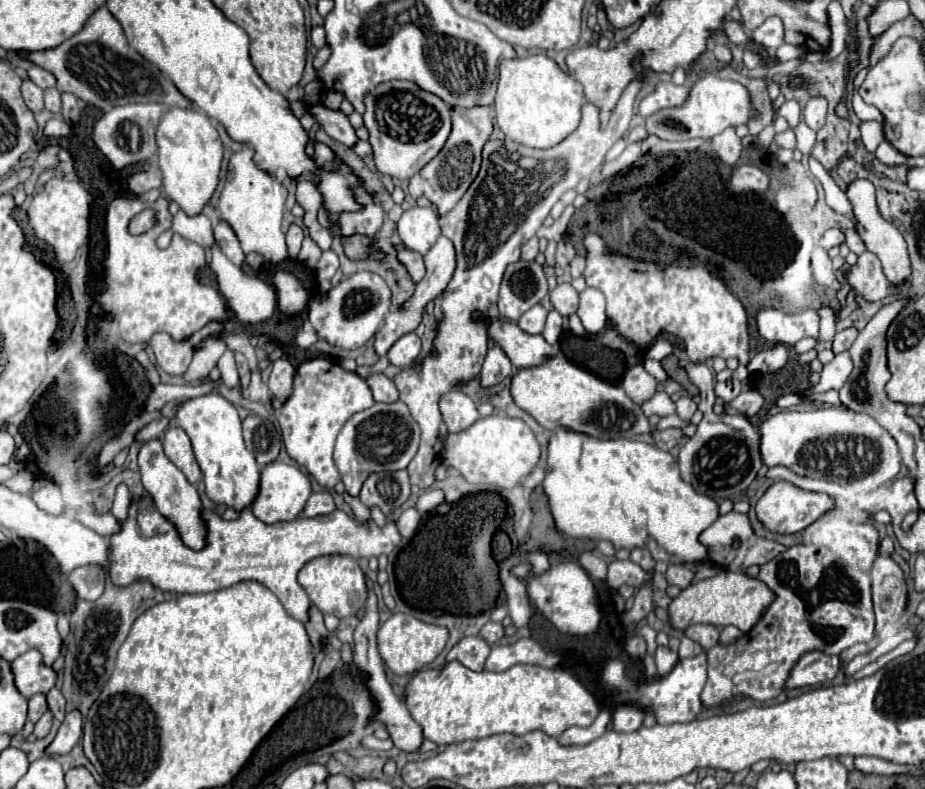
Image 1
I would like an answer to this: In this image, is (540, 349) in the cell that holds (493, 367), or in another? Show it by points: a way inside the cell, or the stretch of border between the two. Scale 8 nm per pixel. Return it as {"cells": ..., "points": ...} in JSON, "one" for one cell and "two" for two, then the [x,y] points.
{"cells":"two","points":[[492,343],[499,343],[499,345],[503,347],[504,352],[506,352],[508,358],[511,358],[512,364],[515,366],[516,370]]}

